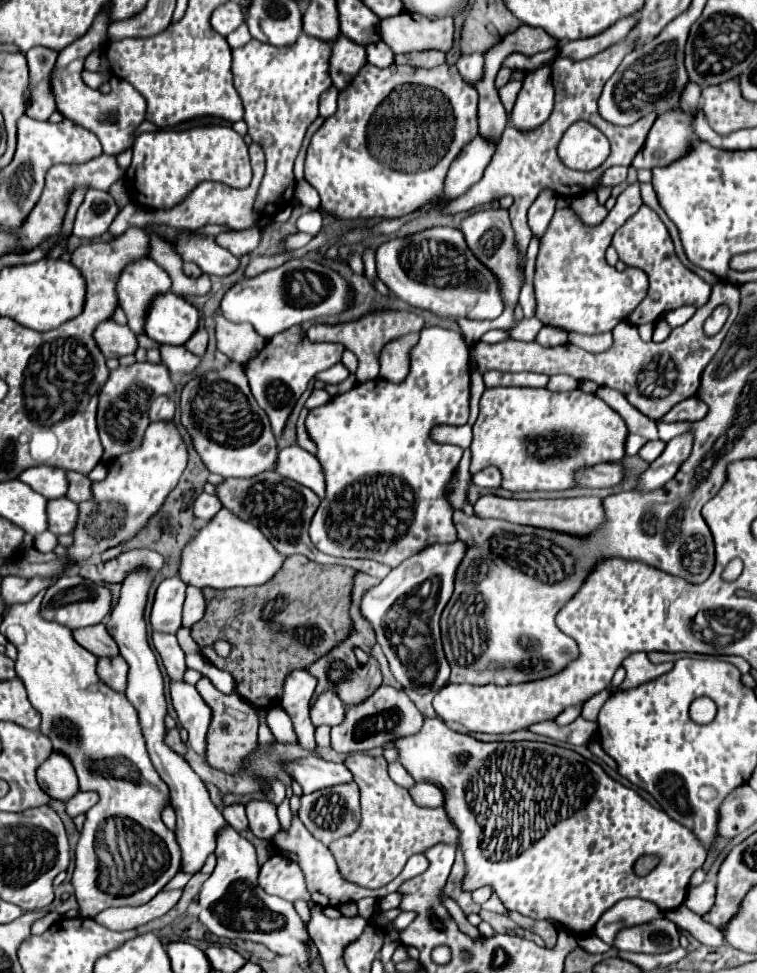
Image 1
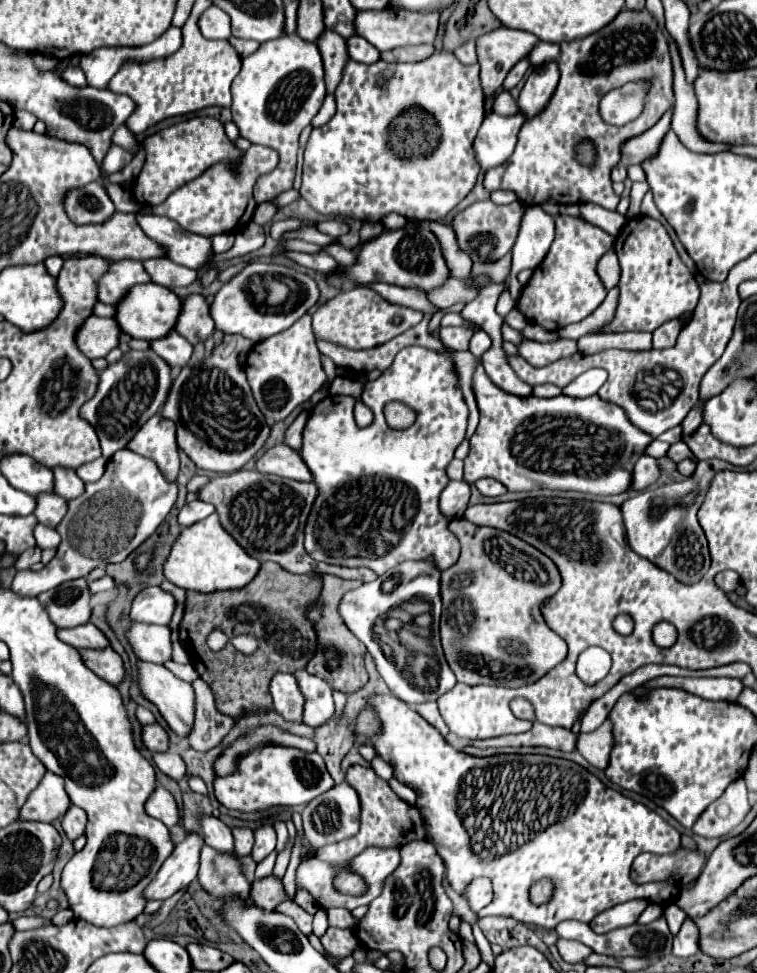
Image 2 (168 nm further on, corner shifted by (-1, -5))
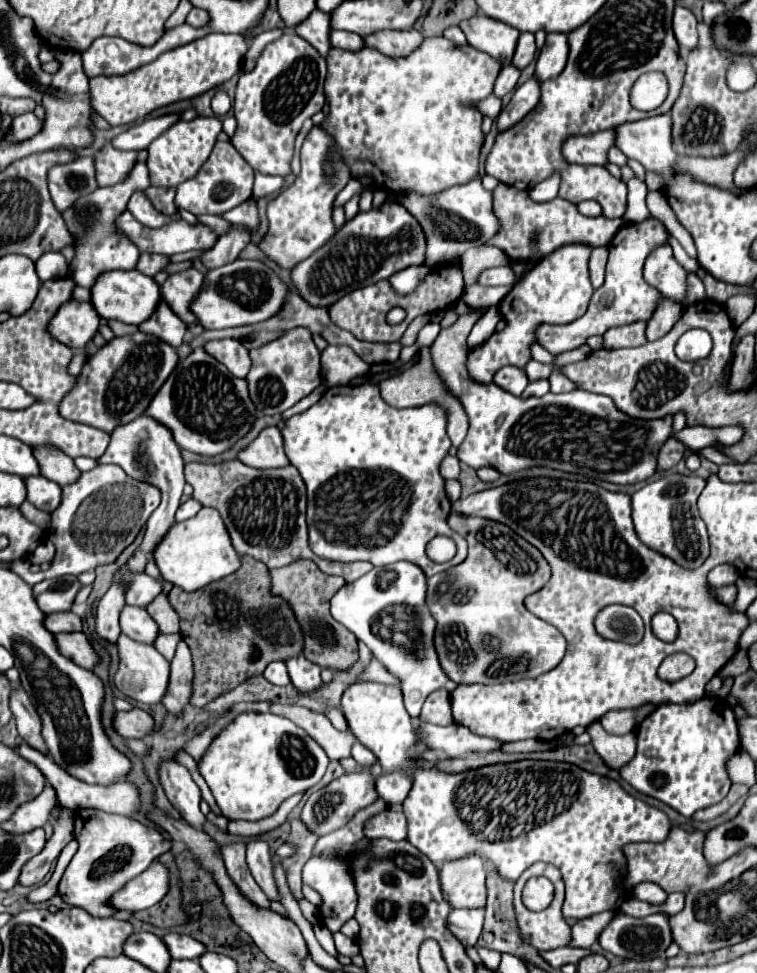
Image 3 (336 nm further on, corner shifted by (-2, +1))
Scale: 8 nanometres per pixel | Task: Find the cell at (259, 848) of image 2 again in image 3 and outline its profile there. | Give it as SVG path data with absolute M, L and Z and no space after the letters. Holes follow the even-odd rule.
M250 840L248 850L246 850L246 862L248 868L258 882L258 886L266 892L270 900L278 900L278 890L276 882L272 878L272 856L270 856L270 846L264 840Z

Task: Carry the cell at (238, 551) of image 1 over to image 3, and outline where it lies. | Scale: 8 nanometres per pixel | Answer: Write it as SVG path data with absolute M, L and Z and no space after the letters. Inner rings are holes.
M202 508L194 518L178 522L170 528L170 532L162 538L162 542L154 550L156 566L164 580L174 586L184 588L186 592L200 590L202 586L222 580L240 566L240 554L234 550L228 530L214 508Z

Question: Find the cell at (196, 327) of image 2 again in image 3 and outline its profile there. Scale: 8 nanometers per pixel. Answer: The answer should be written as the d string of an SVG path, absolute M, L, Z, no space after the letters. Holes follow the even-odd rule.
M190 268L170 276L162 284L162 296L166 298L174 314L178 314L178 318L182 318L182 322L186 324L198 322L198 318L190 314L190 302L194 302L194 294L202 290L202 282L204 282L204 274L196 268Z

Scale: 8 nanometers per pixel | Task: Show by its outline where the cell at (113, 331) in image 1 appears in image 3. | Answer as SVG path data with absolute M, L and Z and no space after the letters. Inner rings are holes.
M68 300L62 304L50 322L52 336L72 350L82 350L98 334L98 328L100 316L94 306L78 300Z

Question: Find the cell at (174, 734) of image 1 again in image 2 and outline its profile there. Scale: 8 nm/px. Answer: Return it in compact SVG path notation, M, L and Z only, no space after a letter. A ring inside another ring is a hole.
M147 724L141 730L141 740L147 750L151 752L165 752L169 748L167 732L159 724Z

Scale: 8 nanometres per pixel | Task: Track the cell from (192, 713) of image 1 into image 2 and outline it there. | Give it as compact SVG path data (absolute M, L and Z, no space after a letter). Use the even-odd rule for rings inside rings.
M139 660L137 662L137 684L139 684L139 690L141 694L157 706L157 710L161 712L163 720L169 724L169 728L185 738L189 734L189 728L193 724L193 688L189 682L183 682L181 678L177 678L175 674L171 674L165 666L161 664L153 664L153 662L143 662Z

